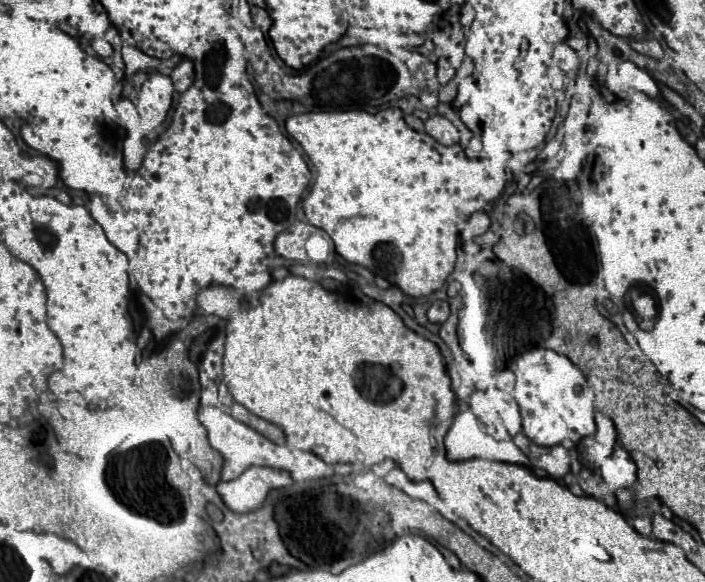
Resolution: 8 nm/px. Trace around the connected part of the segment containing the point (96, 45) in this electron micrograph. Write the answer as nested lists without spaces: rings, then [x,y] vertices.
[[[102,37],[92,39],[92,49],[94,49],[94,53],[100,55],[100,57],[110,57],[110,55],[112,55],[112,45],[110,45],[106,39],[102,39]]]

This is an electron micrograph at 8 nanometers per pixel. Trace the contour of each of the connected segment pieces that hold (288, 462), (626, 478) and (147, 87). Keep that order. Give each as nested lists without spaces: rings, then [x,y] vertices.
[[[224,331],[218,333],[208,345],[204,345],[204,351],[200,353],[198,359],[198,369],[200,369],[200,385],[202,385],[202,399],[200,399],[200,413],[198,419],[200,423],[208,429],[208,441],[210,445],[224,457],[224,467],[222,467],[222,481],[236,479],[242,475],[252,465],[262,465],[262,467],[272,467],[272,469],[282,469],[288,471],[290,477],[298,483],[302,481],[314,481],[322,477],[332,477],[334,467],[328,463],[322,463],[314,453],[308,451],[298,451],[296,447],[290,445],[276,445],[256,433],[252,427],[236,421],[230,413],[226,413],[218,405],[218,385],[222,379],[222,351],[224,351]]]
[[[616,447],[614,453],[604,463],[604,479],[616,487],[632,487],[636,481],[636,465],[632,457]]]
[[[152,75],[144,81],[138,97],[138,113],[142,119],[142,129],[140,137],[144,137],[148,131],[160,127],[160,123],[166,119],[168,109],[172,107],[172,95],[174,95],[174,85],[172,79],[166,75]]]

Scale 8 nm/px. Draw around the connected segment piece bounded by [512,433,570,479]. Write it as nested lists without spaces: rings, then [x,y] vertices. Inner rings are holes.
[[[518,433],[512,439],[522,453],[530,459],[532,467],[536,469],[544,469],[550,477],[554,479],[562,479],[568,471],[570,471],[570,455],[562,445],[554,445],[554,447],[538,447],[536,443],[532,443],[530,439],[526,439],[526,435]]]

